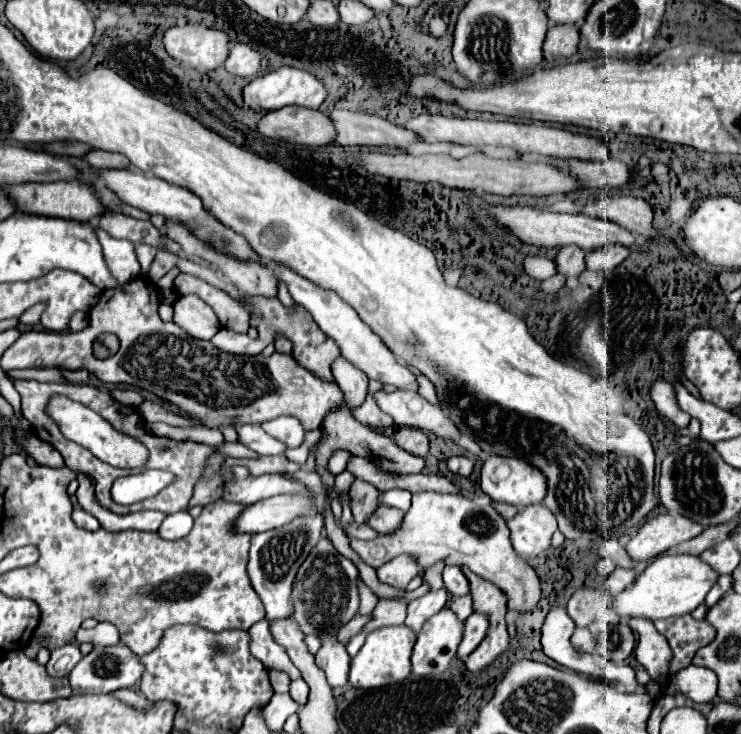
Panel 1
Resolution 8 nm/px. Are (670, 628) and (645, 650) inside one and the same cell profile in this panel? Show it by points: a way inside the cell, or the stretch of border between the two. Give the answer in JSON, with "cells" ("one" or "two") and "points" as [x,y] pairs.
{"cells":"two","points":[[654,622],[656,629],[668,640],[668,643],[670,644],[670,649],[673,653],[673,659],[671,662],[671,674]]}

